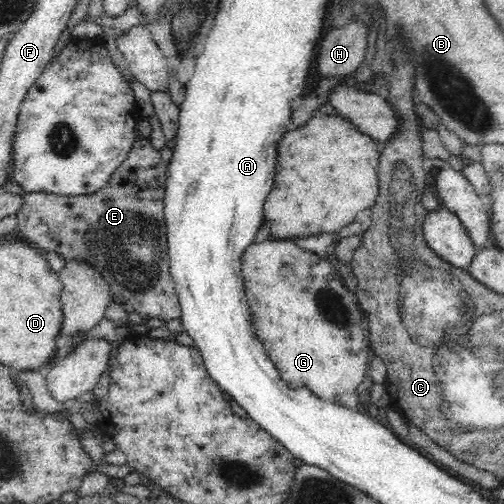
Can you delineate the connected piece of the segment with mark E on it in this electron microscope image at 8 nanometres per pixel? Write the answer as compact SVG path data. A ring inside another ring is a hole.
M139 138L131 158L124 161L111 176L108 184L93 192L78 196L64 194L25 193L22 206L17 212L17 229L28 244L39 251L62 254L66 260L84 261L102 275L108 283L111 295L121 296L130 302L138 315L157 318L161 321L174 320L180 316L178 297L170 272L166 254L166 222L164 222L164 188L167 164L162 161L160 151L155 149L149 138Z

